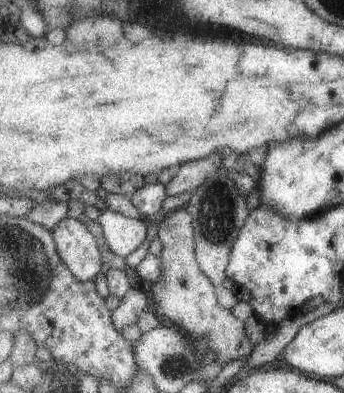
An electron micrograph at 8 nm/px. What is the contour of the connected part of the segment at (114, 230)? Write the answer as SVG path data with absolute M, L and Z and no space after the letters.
M108 209L98 218L98 222L102 226L108 249L120 257L127 258L147 238L148 224L144 218L135 220Z

